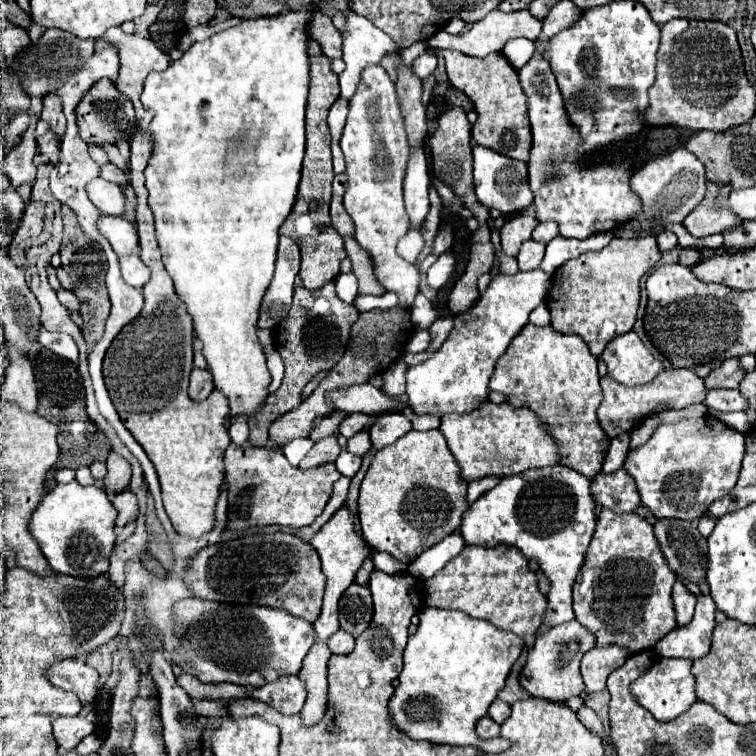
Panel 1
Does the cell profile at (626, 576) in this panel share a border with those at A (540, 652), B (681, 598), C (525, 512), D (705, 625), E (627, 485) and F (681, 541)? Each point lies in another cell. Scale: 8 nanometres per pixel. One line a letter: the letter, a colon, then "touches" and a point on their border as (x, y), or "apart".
A: touches (587, 630)
B: touches (673, 603)
C: touches (581, 567)
D: touches (665, 635)
E: touches (616, 512)
F: touches (662, 551)

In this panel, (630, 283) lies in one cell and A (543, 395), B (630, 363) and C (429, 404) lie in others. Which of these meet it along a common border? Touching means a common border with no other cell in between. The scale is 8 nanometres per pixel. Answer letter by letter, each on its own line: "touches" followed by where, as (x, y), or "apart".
A: touches (578, 335)
B: touches (612, 339)
C: touches (549, 289)

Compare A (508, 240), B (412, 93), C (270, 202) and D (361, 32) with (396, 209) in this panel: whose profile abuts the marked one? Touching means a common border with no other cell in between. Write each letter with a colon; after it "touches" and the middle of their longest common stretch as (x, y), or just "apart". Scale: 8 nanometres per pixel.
A: apart
B: touches (401, 115)
C: apart
D: touches (360, 76)

